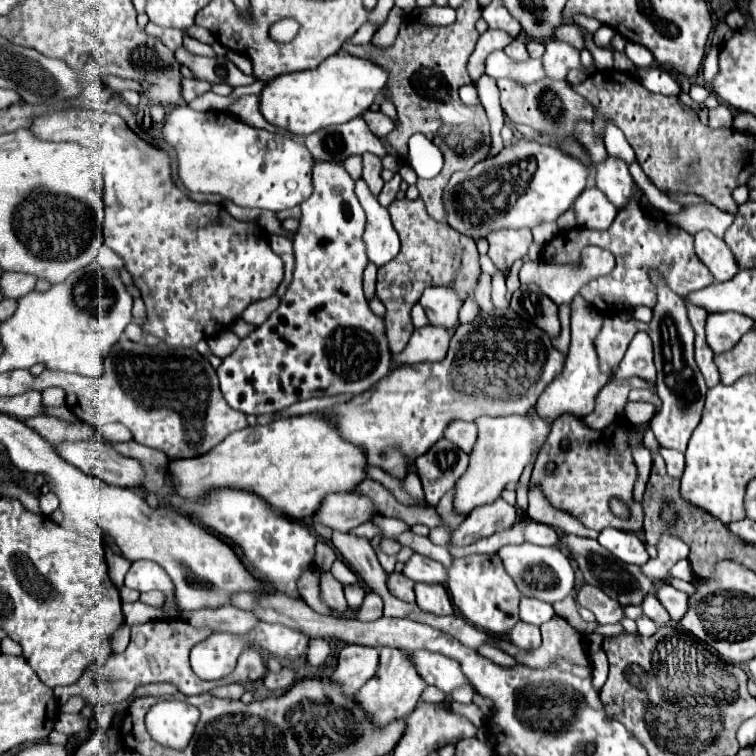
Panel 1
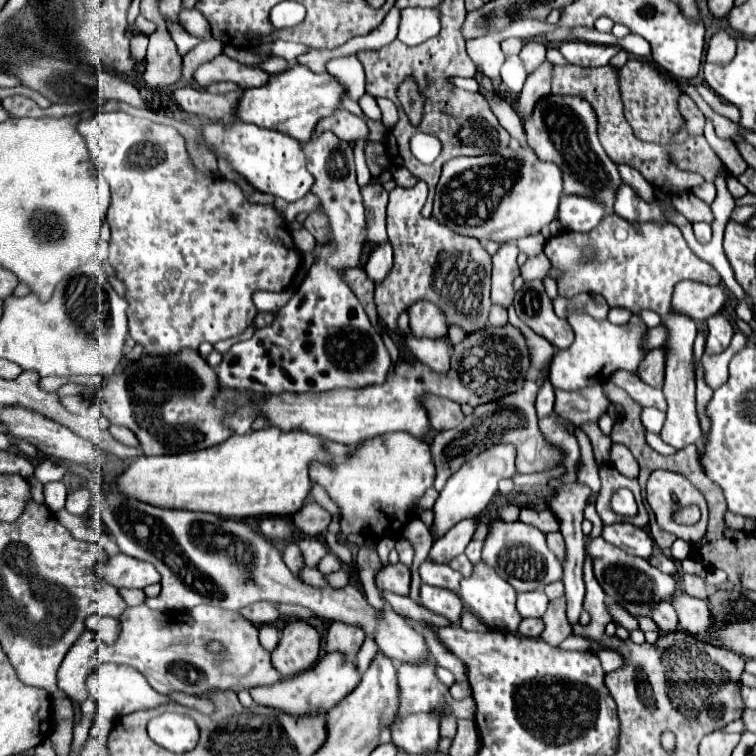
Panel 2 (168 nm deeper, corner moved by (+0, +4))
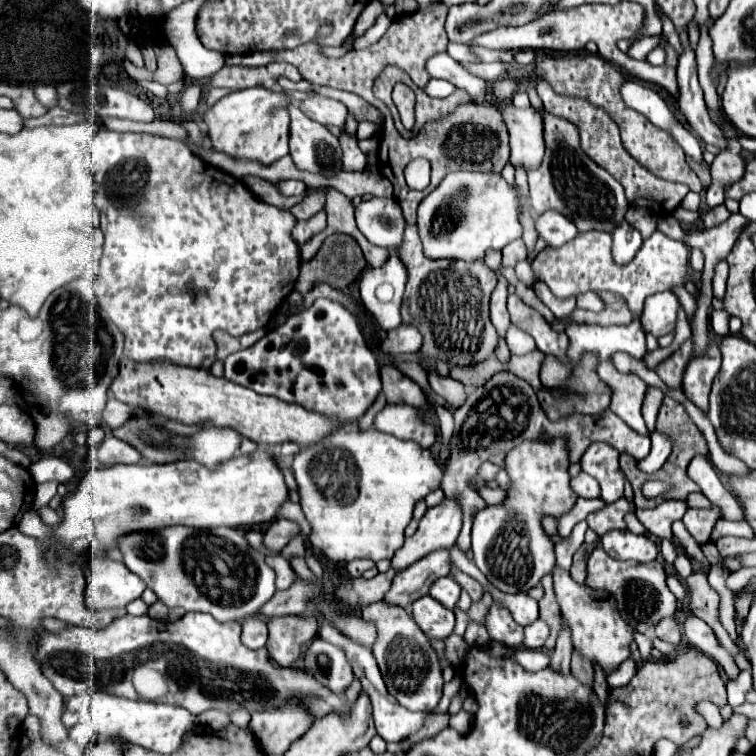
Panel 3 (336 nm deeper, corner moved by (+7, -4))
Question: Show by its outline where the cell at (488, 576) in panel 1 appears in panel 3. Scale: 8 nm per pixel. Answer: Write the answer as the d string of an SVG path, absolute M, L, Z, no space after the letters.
M497 603L491 605L491 611L487 615L487 631L491 635L491 639L503 643L505 647L511 649L519 649L523 647L525 635L523 635L523 627L515 623L515 619L511 617L511 613L503 607L499 607Z

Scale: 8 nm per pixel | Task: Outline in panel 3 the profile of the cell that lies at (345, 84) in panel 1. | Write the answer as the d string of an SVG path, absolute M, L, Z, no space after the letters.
M261 87L229 93L203 115L211 147L233 159L259 161L261 165L271 165L289 155L289 115L283 109L285 103L289 99L283 93Z

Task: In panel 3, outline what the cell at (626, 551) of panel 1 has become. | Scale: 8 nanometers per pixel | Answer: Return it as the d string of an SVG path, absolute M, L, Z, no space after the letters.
M627 529L623 531L609 531L601 537L601 547L607 555L619 561L639 561L649 563L655 561L659 549L653 537L647 535L635 535Z

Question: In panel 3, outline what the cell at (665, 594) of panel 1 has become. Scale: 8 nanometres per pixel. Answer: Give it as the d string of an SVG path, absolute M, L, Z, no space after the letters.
M687 617L685 623L683 623L683 631L685 631L685 637L687 637L687 641L691 645L695 645L705 655L709 655L713 661L717 661L725 669L725 673L729 677L737 679L739 669L735 665L733 655L723 645L719 645L719 639L715 637L713 629L703 619L699 619L699 617Z

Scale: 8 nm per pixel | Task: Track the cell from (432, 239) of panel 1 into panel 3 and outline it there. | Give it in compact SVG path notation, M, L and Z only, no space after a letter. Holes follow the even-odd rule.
M415 225L405 227L403 245L399 249L409 269L409 281L403 297L401 317L407 325L417 325L423 335L421 357L441 359L459 365L485 361L497 347L499 335L489 321L489 297L497 285L497 275L483 261L465 263L455 259L427 259ZM455 333L455 343L453 343Z

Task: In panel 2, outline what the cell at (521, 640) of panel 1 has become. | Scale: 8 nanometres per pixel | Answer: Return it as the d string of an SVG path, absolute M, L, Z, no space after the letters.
M522 619L520 627L518 627L518 633L524 635L524 637L532 637L532 639L538 639L540 633L544 629L544 623L542 619Z

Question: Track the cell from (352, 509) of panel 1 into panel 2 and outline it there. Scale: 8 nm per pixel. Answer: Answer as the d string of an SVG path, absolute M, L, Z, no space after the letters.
M312 499L296 515L292 515L292 521L302 533L316 537L316 535L322 535L328 529L332 515L320 503L316 503Z

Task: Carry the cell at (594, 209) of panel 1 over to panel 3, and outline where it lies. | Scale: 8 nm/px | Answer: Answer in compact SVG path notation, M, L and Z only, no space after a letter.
M545 211L543 215L539 215L535 229L539 239L545 241L545 247L561 247L579 233L577 227L557 211Z

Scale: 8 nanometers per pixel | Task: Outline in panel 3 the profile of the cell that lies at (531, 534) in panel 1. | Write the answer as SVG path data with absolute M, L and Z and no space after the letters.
M559 567L553 569L553 587L563 619L571 629L573 649L579 655L583 655L591 663L597 663L605 671L605 675L615 671L625 659L631 657L629 645L633 641L633 627L629 627L627 621L617 613L617 601L611 593L601 593L597 589L593 591L591 587L573 581L571 575Z

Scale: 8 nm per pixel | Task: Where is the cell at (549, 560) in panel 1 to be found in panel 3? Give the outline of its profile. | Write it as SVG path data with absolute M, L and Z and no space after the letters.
M565 437L549 441L525 441L505 455L505 465L511 479L507 495L497 505L481 509L473 521L471 547L475 565L503 593L527 593L543 575L555 567L555 543L541 527L545 515L561 517L569 513L577 501L571 491L569 447Z

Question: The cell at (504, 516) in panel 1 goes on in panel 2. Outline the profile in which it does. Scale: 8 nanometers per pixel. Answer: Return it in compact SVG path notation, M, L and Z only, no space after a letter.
M464 519L454 525L446 535L442 535L430 549L430 559L436 563L448 563L456 555L464 553L476 531L476 519Z

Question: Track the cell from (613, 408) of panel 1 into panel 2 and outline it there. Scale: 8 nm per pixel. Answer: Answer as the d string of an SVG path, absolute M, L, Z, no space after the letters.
M654 349L650 351L642 363L640 363L640 369L636 371L636 375L648 383L650 387L662 387L662 381L664 381L664 351L662 349Z

